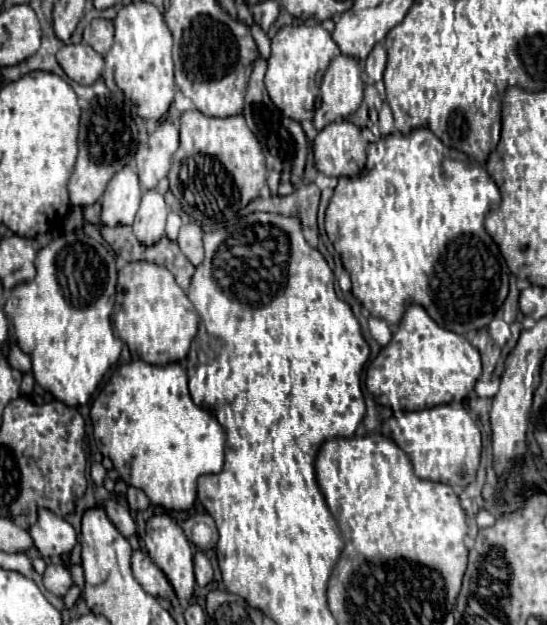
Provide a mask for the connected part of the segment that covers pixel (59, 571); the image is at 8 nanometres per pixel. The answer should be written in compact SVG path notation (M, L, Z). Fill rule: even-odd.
M48 565L44 571L44 587L56 595L66 595L72 585L72 575L62 565Z

